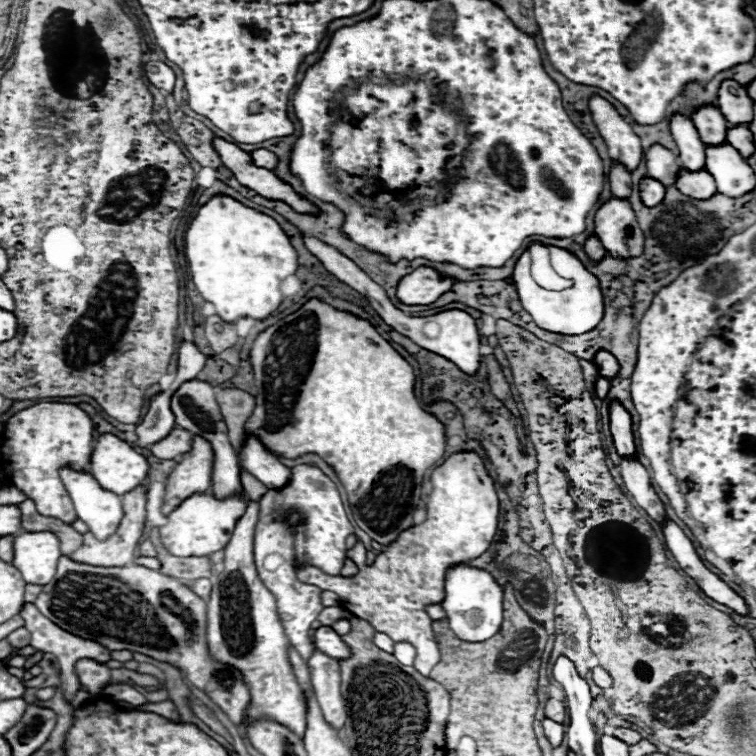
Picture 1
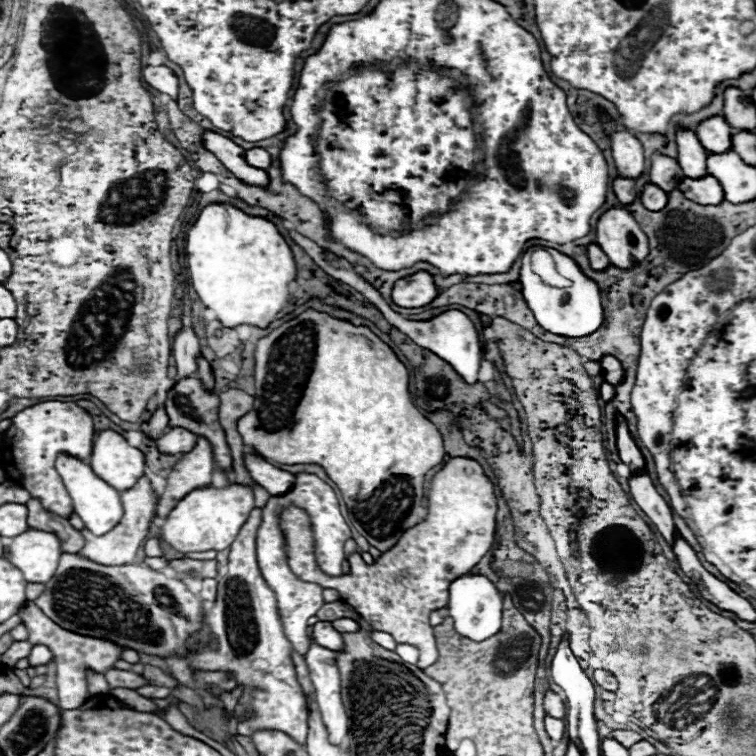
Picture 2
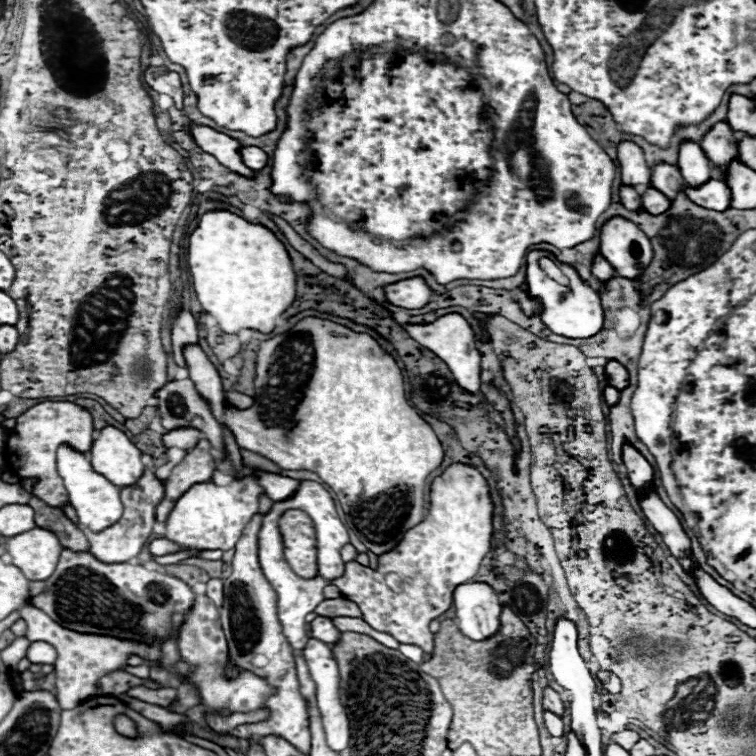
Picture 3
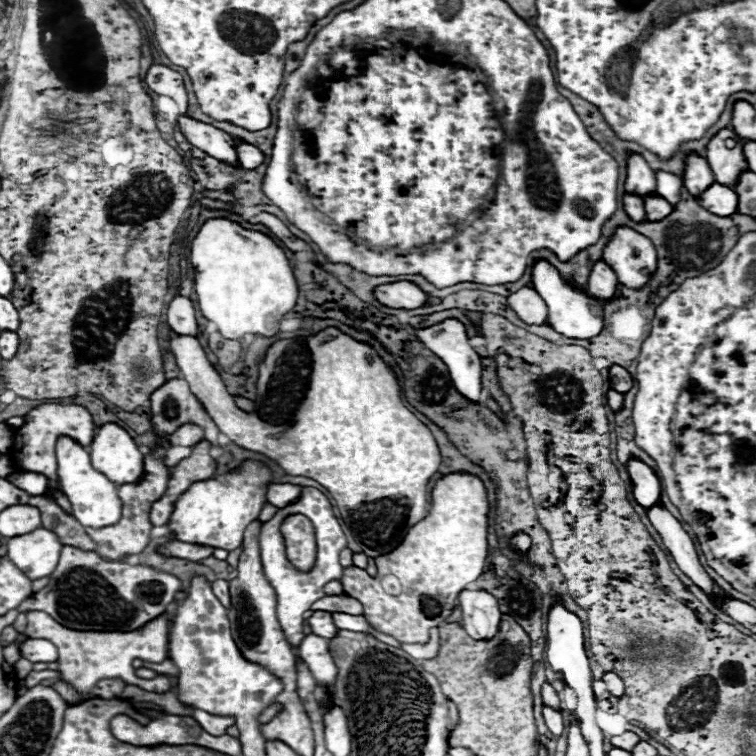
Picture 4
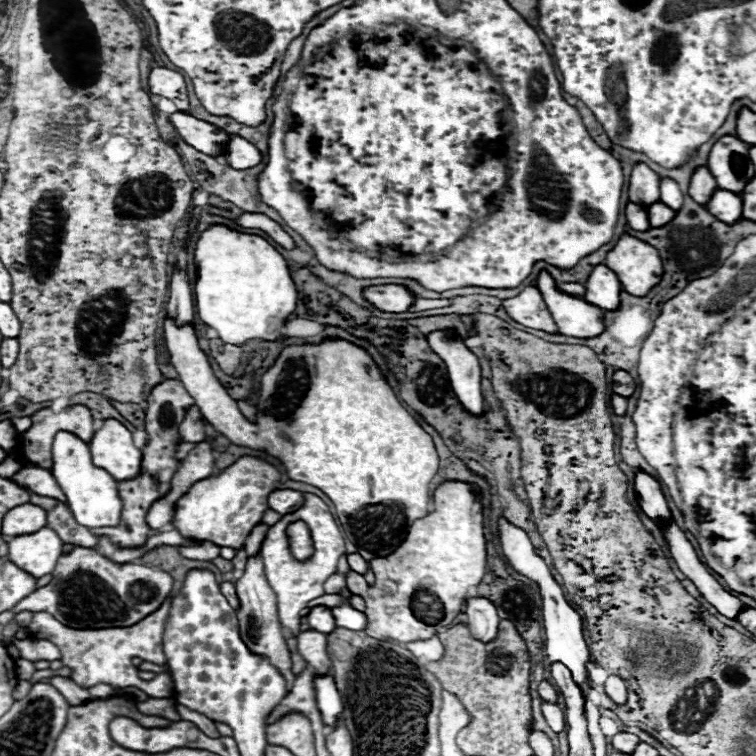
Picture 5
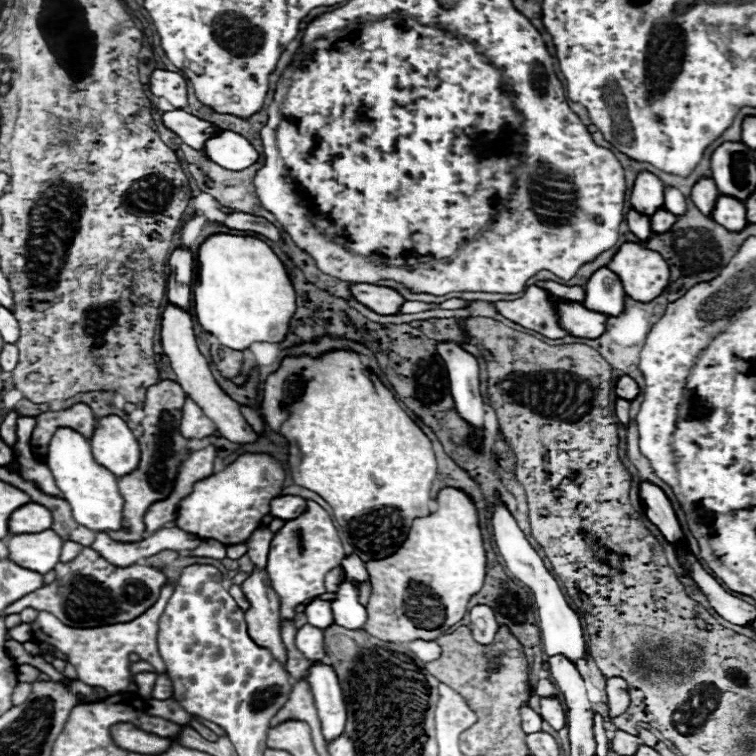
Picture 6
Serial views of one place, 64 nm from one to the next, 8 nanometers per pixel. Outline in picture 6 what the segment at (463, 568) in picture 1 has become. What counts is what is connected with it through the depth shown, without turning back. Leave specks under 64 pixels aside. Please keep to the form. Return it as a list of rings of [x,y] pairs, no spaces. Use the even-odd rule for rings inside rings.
[[[478,604],[470,608],[470,630],[476,642],[480,644],[490,644],[498,632],[498,622],[494,616],[494,610],[486,604]]]

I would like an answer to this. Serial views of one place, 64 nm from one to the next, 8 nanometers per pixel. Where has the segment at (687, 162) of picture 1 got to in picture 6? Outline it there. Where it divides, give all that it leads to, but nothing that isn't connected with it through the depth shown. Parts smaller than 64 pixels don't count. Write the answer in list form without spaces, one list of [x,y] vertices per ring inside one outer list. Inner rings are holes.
[[[702,176],[694,186],[692,186],[692,192],[690,192],[690,198],[692,202],[698,206],[700,212],[704,212],[706,216],[712,214],[712,208],[714,208],[714,202],[718,200],[718,190],[716,190],[716,184],[712,178],[708,176]]]

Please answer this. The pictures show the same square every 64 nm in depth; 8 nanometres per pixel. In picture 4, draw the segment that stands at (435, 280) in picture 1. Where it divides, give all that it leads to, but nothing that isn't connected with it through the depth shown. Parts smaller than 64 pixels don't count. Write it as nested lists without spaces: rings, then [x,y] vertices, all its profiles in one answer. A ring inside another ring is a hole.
[[[394,282],[376,288],[376,298],[388,308],[404,308],[414,310],[424,306],[428,296],[414,282]]]

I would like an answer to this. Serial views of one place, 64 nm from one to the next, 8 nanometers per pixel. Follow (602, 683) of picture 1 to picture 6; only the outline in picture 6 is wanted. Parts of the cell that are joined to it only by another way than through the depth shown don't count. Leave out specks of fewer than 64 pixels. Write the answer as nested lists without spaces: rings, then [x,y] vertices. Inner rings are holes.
[[[608,678],[606,680],[606,694],[608,694],[608,708],[610,708],[612,718],[628,708],[630,698],[628,698],[626,682],[622,678]]]

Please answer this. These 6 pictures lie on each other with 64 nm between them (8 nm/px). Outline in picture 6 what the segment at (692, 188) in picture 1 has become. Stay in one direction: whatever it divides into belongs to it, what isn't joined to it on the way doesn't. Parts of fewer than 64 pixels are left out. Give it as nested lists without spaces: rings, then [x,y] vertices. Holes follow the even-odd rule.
[[[722,194],[714,204],[712,218],[718,224],[722,224],[726,230],[732,230],[732,232],[742,230],[748,224],[744,202],[736,202],[734,198],[728,198],[728,196],[722,196]]]

